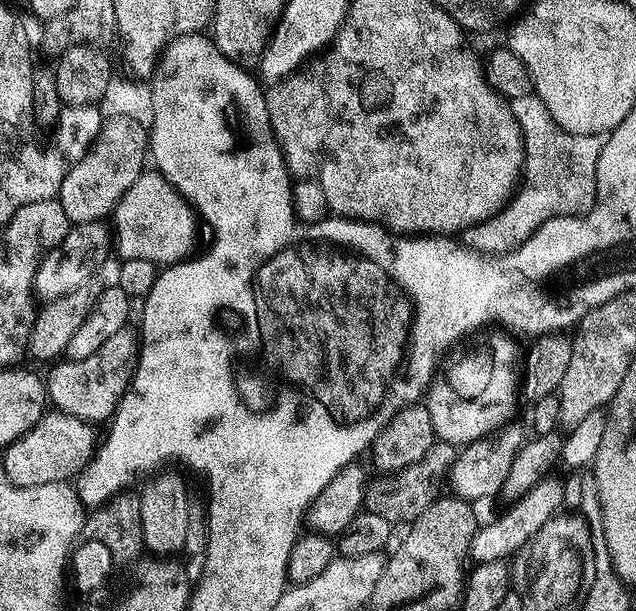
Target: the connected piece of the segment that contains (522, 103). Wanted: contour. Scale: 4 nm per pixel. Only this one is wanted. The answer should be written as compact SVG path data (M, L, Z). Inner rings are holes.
M532 92L522 97L512 98L511 108L521 128L521 138L525 144L525 163L519 188L499 212L471 226L470 229L466 229L463 234L464 244L472 245L475 249L494 255L515 251L536 229L551 219L583 217L586 213L590 213L597 201L597 168L599 167L599 155L605 146L605 137L600 133L575 135L571 131L563 131L563 127L559 127L555 119L551 119L545 104Z

